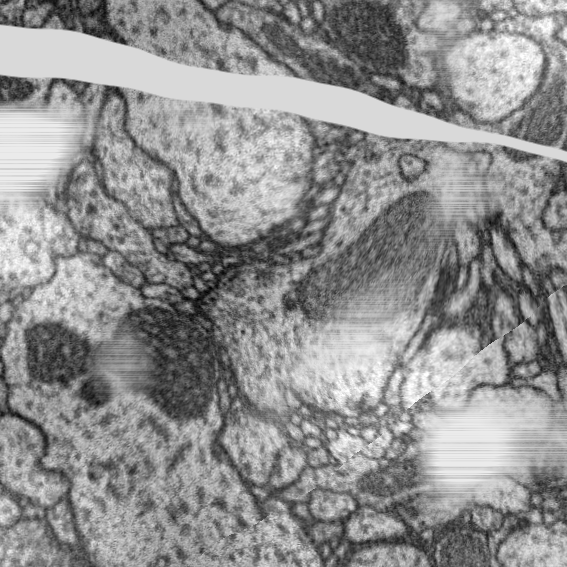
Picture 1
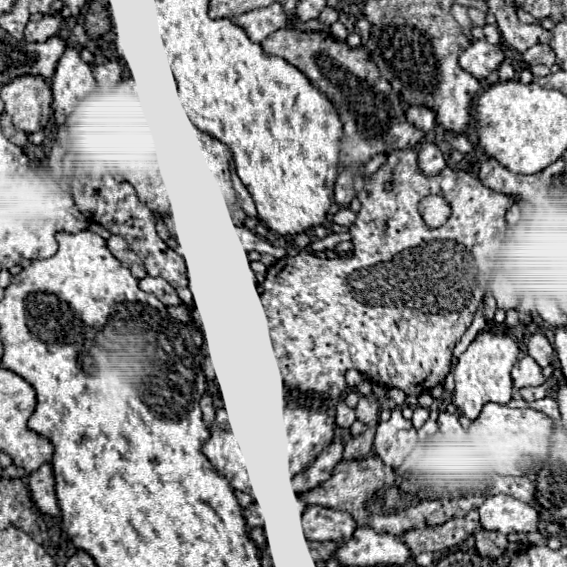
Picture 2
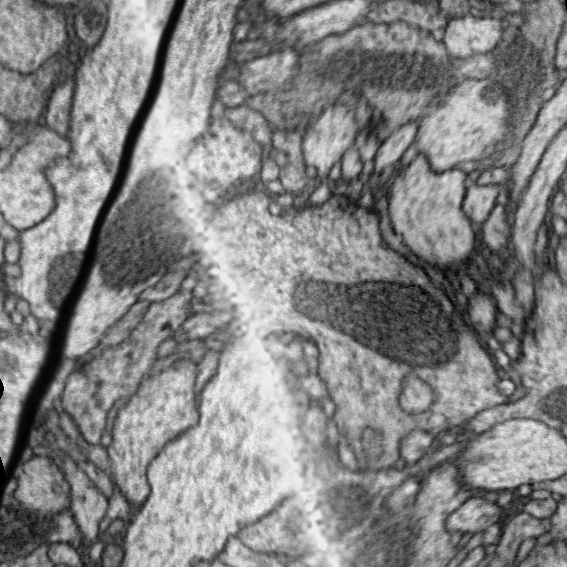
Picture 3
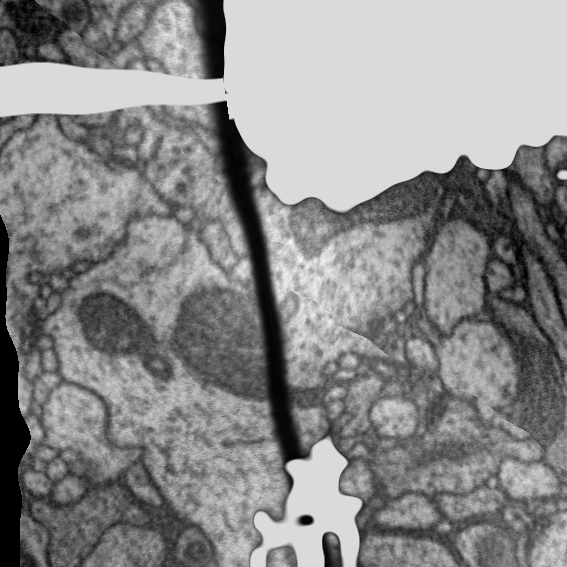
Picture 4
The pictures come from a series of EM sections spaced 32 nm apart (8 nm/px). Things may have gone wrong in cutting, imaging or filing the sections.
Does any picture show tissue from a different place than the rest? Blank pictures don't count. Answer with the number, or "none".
none

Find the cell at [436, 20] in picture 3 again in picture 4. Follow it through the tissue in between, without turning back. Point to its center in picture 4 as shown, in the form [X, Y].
[459, 509]

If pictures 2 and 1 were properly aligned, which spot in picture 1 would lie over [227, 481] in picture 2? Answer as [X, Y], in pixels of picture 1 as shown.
[243, 477]

